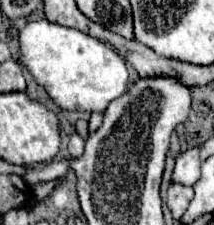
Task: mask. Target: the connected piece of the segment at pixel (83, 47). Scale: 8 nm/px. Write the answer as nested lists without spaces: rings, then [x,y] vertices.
[[[33,19],[19,27],[19,63],[33,75],[37,85],[41,85],[53,103],[61,109],[70,111],[99,111],[103,113],[107,105],[121,97],[127,91],[127,65],[125,59],[105,41],[99,41],[87,33],[81,33],[71,27],[63,27],[59,23],[51,23],[47,19]]]

